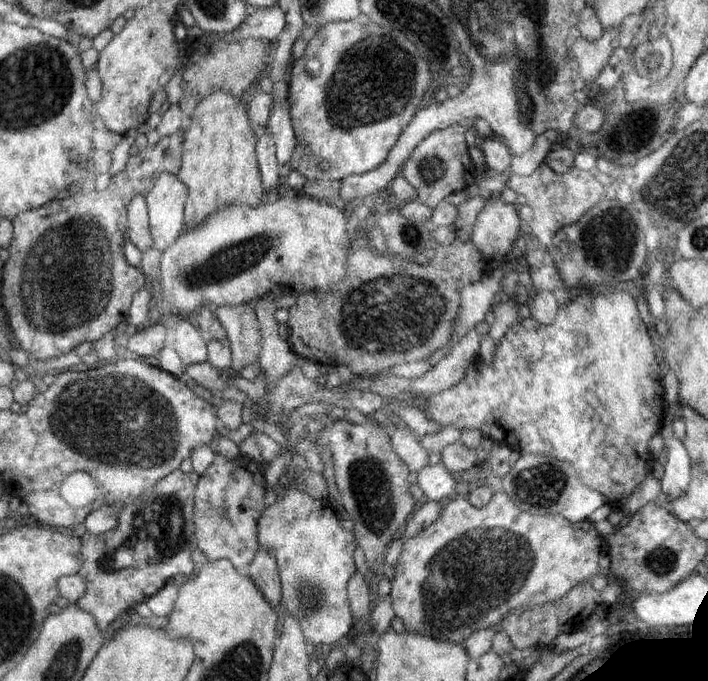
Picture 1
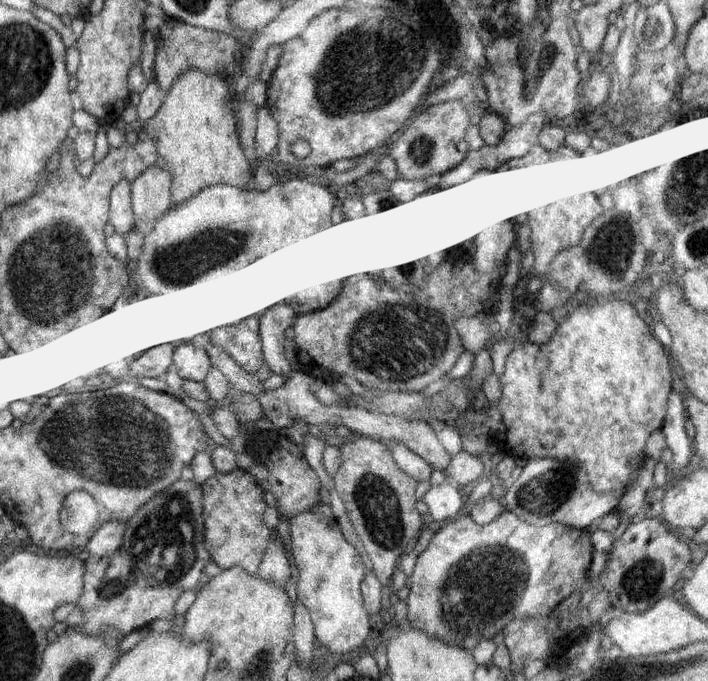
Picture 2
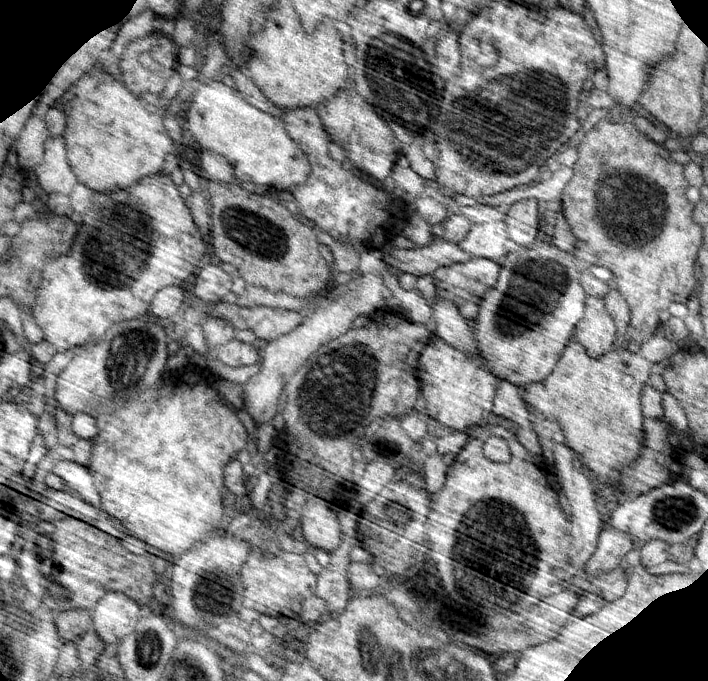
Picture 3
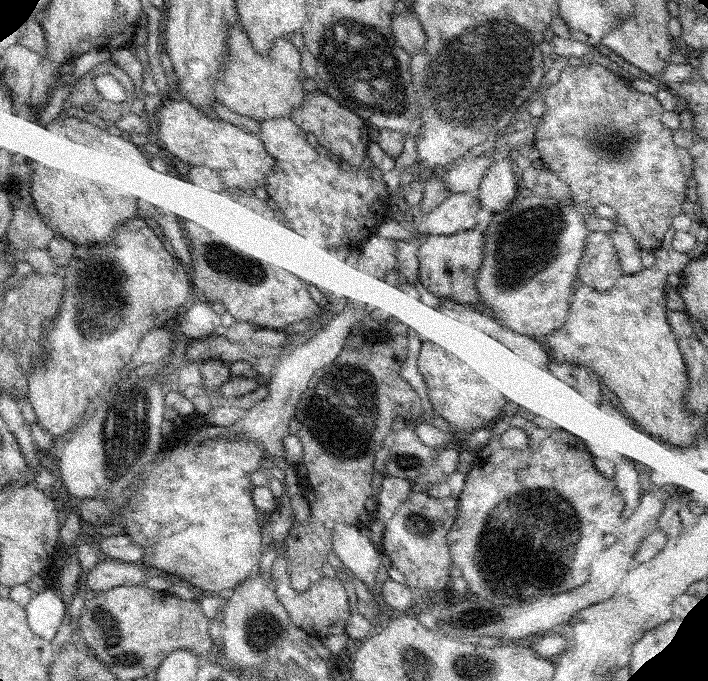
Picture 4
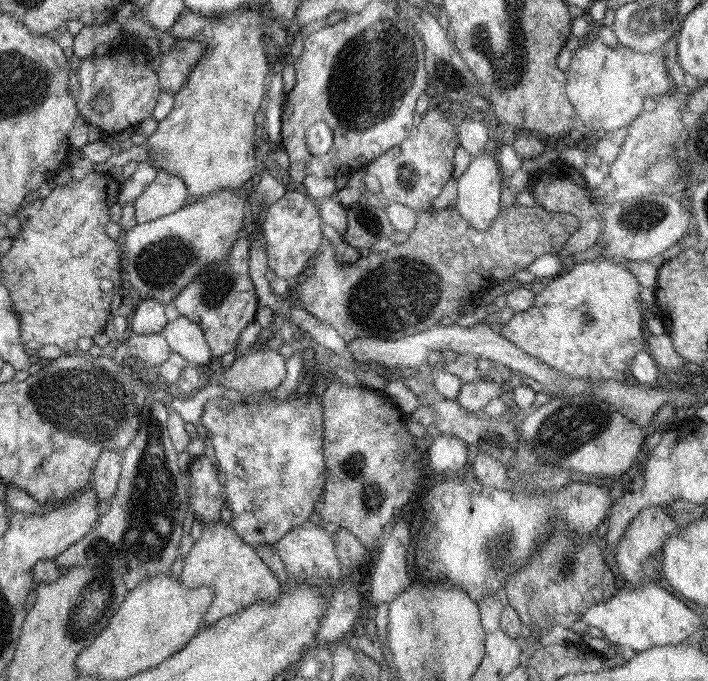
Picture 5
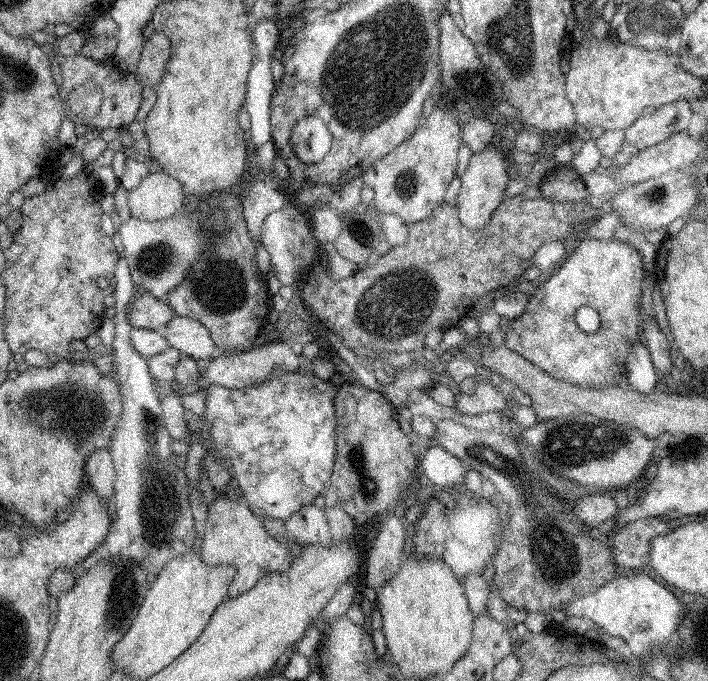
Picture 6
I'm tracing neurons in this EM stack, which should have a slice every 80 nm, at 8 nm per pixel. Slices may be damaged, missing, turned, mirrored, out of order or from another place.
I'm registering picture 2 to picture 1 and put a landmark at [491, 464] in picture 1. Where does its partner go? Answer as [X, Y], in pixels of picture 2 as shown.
[494, 481]

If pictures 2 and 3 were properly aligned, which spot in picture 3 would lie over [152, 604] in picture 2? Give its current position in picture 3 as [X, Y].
[369, 18]

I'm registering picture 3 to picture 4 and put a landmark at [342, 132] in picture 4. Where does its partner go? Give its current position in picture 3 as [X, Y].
[375, 143]

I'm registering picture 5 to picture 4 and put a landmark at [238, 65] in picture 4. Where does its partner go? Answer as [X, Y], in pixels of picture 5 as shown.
[235, 612]

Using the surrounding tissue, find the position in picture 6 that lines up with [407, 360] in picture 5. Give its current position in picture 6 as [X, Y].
[403, 371]

